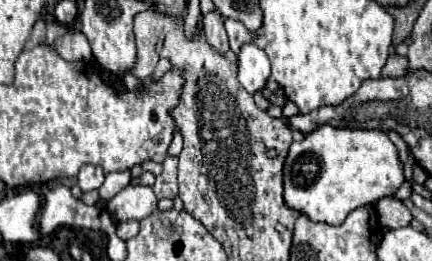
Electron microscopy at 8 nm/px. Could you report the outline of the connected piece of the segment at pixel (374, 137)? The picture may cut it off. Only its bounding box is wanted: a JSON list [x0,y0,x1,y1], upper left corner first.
[284,124,404,226]

